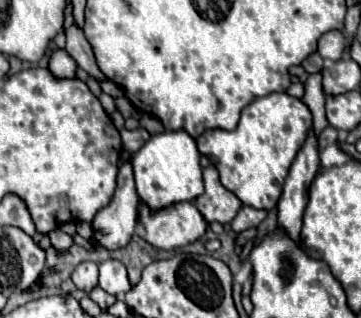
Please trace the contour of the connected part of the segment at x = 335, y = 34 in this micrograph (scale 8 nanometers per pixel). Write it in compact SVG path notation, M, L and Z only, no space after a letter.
M333 30L329 34L323 34L319 38L319 54L327 60L341 60L345 50L345 36L339 30Z

